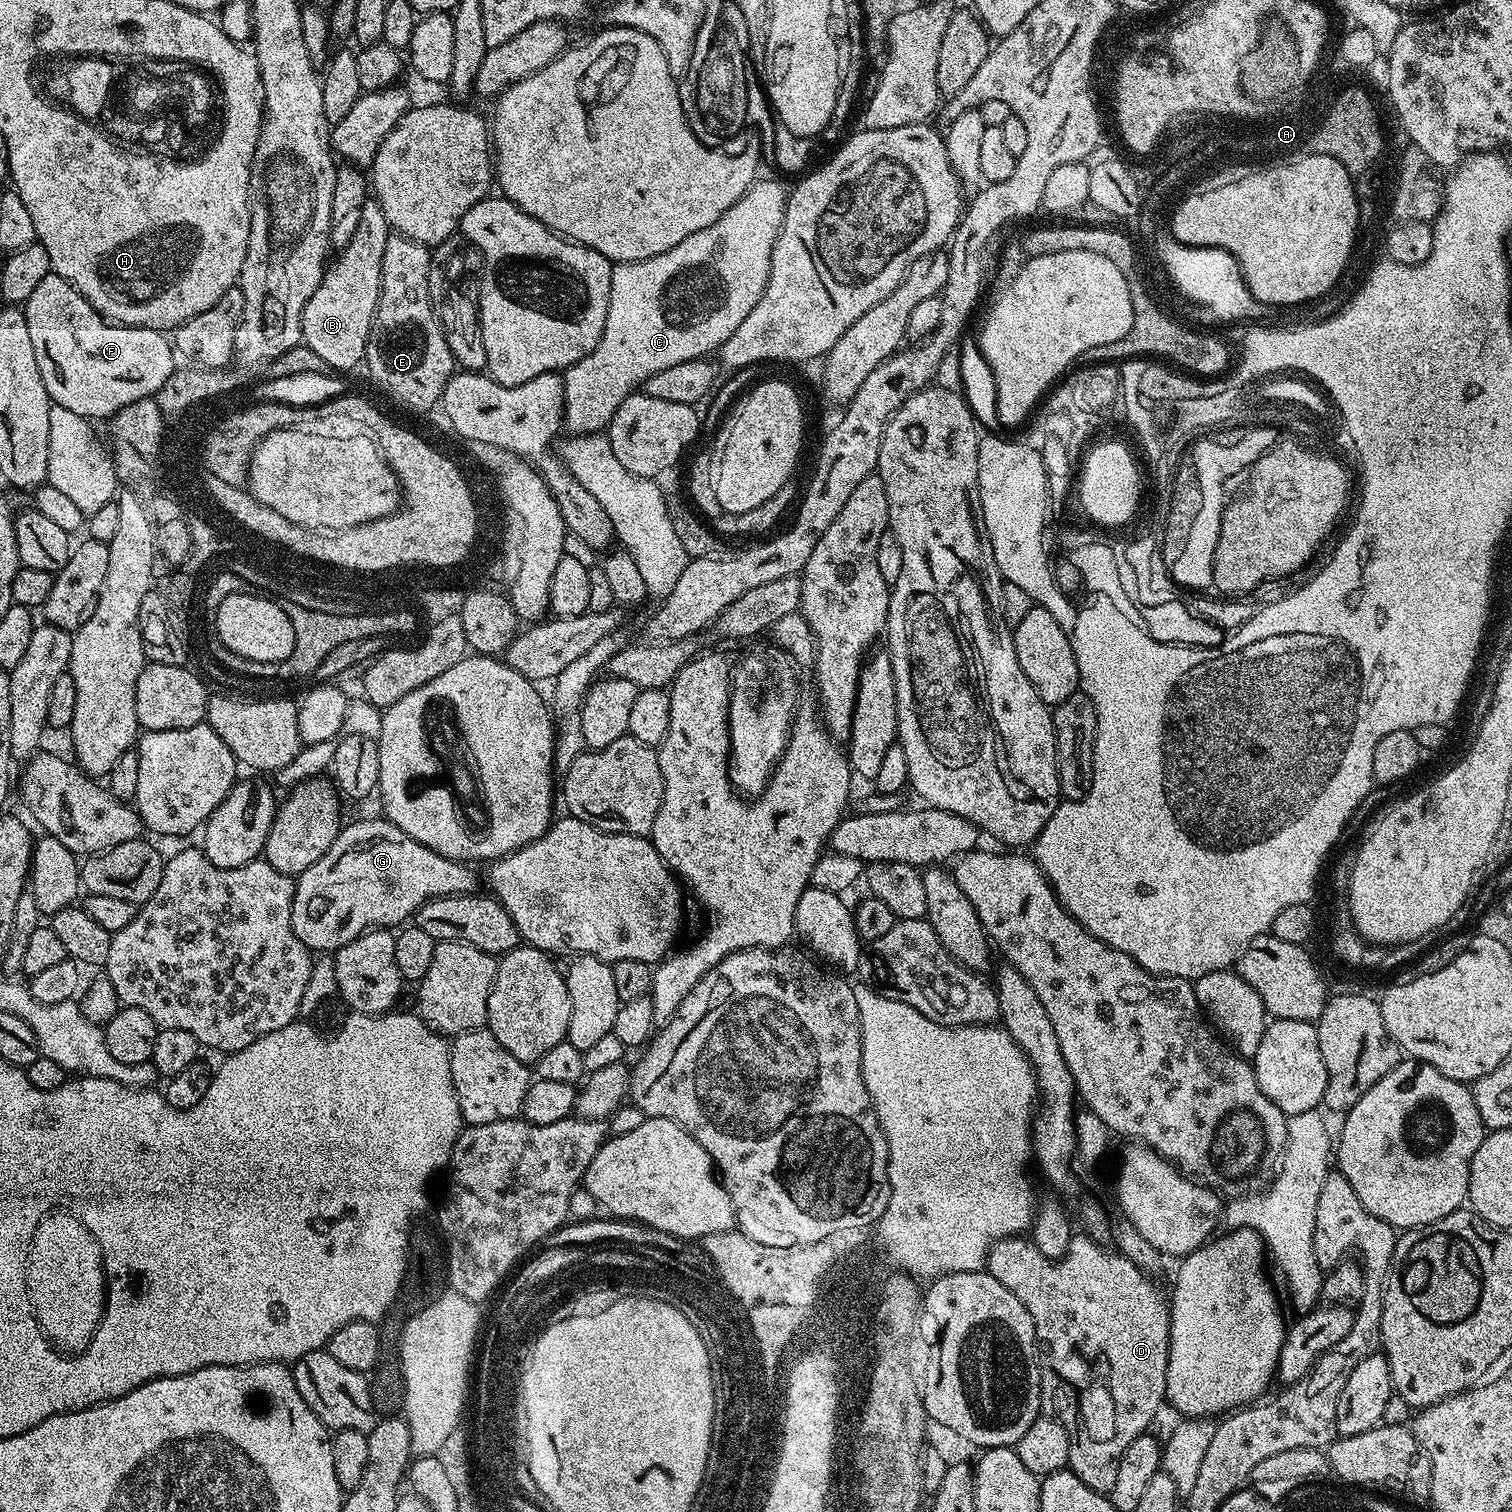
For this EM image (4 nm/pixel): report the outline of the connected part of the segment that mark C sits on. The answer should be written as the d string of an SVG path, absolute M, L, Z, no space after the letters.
M757 179L746 194L706 230L690 234L678 242L674 250L658 254L649 260L629 264L613 263L610 278L610 306L606 310L606 326L602 338L586 358L563 369L564 377L564 423L563 427L572 434L600 434L614 418L614 410L622 406L627 396L643 385L650 374L658 370L670 370L678 362L690 362L713 355L738 326L742 318L754 310L758 298L766 290L768 271L772 261L772 247L784 221L786 188L776 180Z

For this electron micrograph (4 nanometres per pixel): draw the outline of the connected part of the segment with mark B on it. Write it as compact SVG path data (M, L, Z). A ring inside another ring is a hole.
M370 198L362 206L362 218L358 218L354 236L344 248L339 249L340 261L325 267L320 285L302 310L303 343L325 362L330 362L334 370L352 368L364 360L372 319L376 317L382 286L382 254L386 254L389 235L382 206Z

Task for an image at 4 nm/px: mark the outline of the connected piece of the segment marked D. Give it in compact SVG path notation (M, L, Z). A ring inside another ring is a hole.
M1076 1234L1073 1235L1064 1257L1060 1260L1051 1260L1038 1250L1038 1246L1032 1244L1031 1239L1025 1238L1023 1235L1007 1236L1004 1240L997 1240L988 1249L986 1270L994 1278L998 1278L998 1282L1002 1282L1002 1286L1006 1286L1006 1290L1010 1290L1010 1294L1014 1294L1014 1298L1018 1298L1018 1302L1022 1302L1022 1306L1026 1306L1026 1310L1034 1322L1040 1362L1040 1402L1043 1411L1060 1420L1062 1426L1066 1426L1066 1434L1070 1434L1068 1468L1079 1480L1086 1482L1086 1486L1090 1486L1090 1490L1110 1494L1114 1490L1115 1480L1118 1479L1118 1462L1122 1458L1122 1454L1126 1454L1126 1446L1130 1446L1130 1442L1134 1442L1134 1438L1145 1435L1151 1429L1148 1427L1151 1426L1152 1419L1155 1418L1156 1411L1160 1408L1160 1403L1163 1405L1166 1400L1164 1391L1166 1390L1168 1339L1170 1338L1170 1318L1168 1317L1170 1304L1165 1297L1164 1300L1160 1297L1159 1290L1148 1281L1151 1280L1149 1273L1138 1270L1138 1266L1134 1266L1134 1262L1130 1262L1125 1256L1120 1255L1119 1251L1107 1252L1104 1247L1103 1243L1093 1240L1087 1234Z

